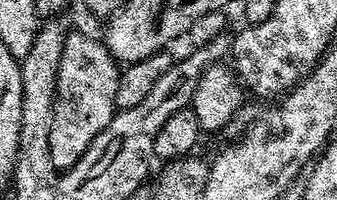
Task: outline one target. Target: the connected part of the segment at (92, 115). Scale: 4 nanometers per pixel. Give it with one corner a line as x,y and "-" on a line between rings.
69,32
64,39
62,59
58,59
58,81
56,83
56,98
54,99
54,119
50,123
50,159
54,159
54,167
63,171
74,167
78,159
94,143
94,139
110,123
113,113
117,112
116,95
121,66
115,56
104,46
99,36
87,37
84,33

